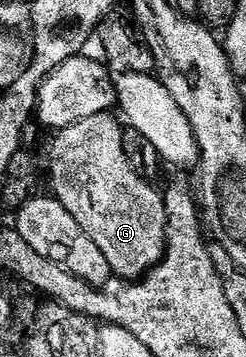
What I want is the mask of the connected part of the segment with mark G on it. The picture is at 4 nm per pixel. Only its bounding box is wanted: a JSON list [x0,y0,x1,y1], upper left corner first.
[48,113,168,280]

